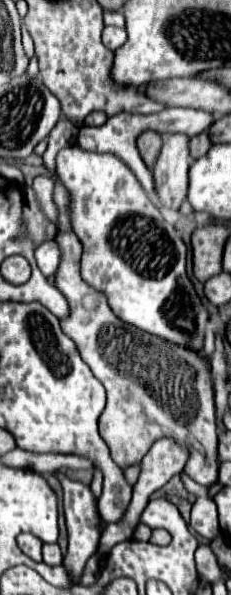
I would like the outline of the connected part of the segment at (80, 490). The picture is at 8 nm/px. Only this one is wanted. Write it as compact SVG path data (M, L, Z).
M66 476L60 478L62 488L64 488L64 516L68 524L68 552L64 558L66 570L70 570L70 578L80 578L86 560L98 550L98 540L100 540L100 530L98 530L98 508L94 502L94 496L90 488L82 482L70 480Z

